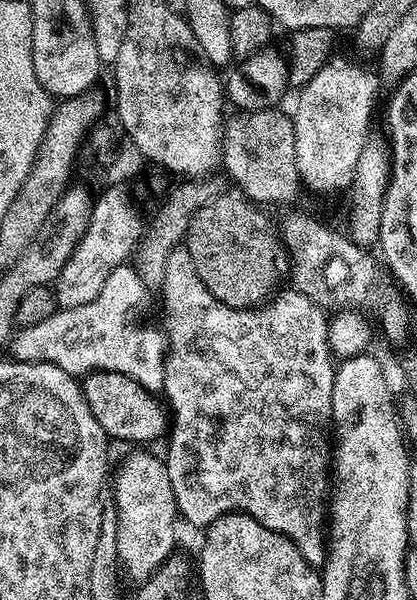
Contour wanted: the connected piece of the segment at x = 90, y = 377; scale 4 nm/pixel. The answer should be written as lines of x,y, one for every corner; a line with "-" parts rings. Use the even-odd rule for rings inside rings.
91,371
83,379
85,400
95,413
95,421
105,430
110,440
122,439
129,445
149,445
167,431
167,411
156,403
150,392
144,391
131,377
114,371
-
166,415
166,419
165,419

